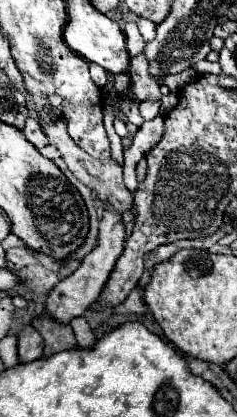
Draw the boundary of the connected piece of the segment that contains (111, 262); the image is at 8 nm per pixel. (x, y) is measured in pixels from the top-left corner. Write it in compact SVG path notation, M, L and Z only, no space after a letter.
M105 211L101 223L99 223L99 241L95 245L95 249L83 257L81 265L77 267L77 271L73 271L69 277L65 277L63 281L59 281L49 297L47 297L47 309L45 315L61 321L61 323L69 323L73 317L83 315L83 311L101 295L119 255L123 253L123 245L125 245L125 227L121 223L121 217L117 213Z

